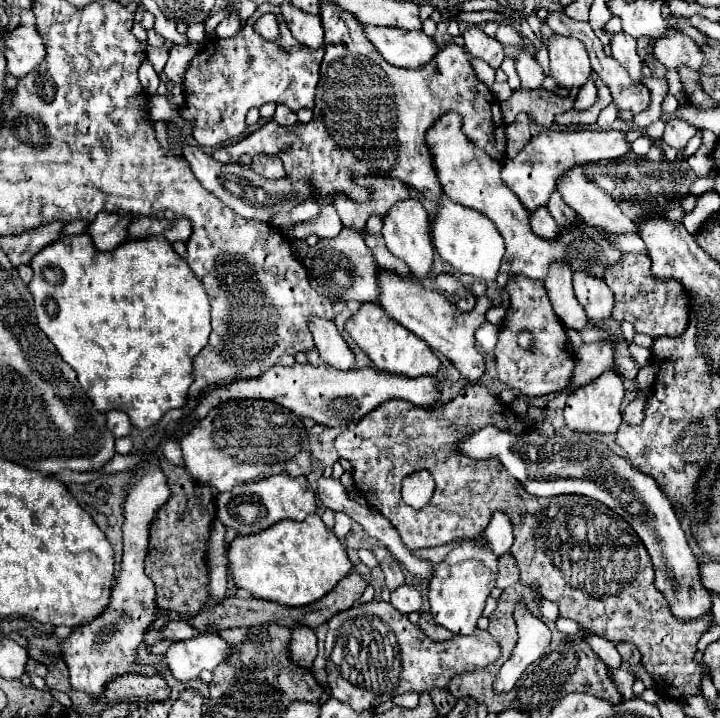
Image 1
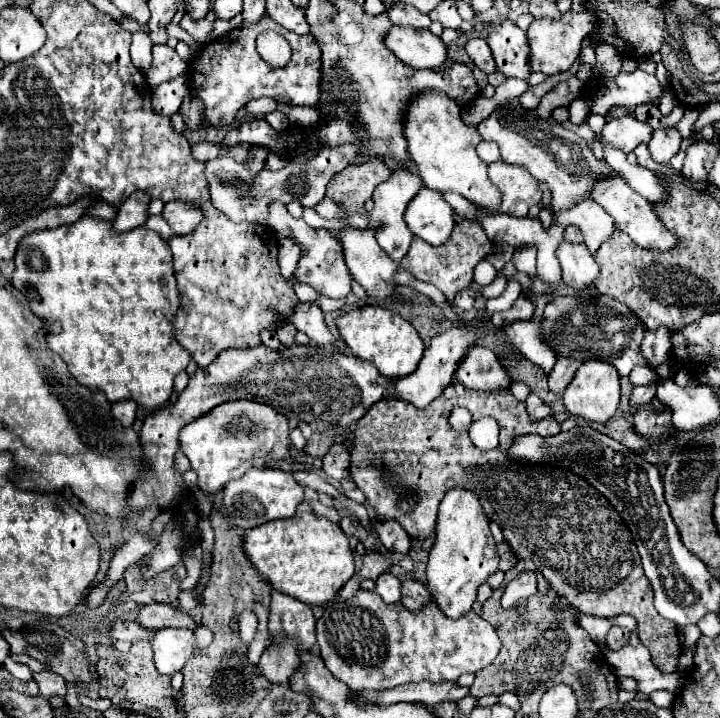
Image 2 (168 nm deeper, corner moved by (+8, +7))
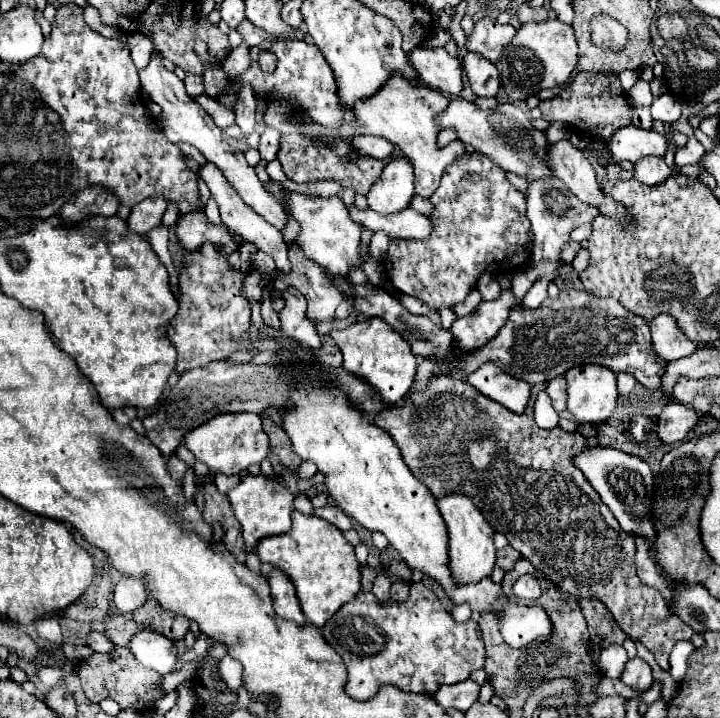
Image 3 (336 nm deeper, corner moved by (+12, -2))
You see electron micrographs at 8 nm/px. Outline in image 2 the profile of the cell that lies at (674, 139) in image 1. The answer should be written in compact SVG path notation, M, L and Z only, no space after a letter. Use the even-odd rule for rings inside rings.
M676 128L656 130L654 138L648 144L652 160L660 162L660 164L668 164L670 158L680 150L680 142L682 142L682 138L680 138Z

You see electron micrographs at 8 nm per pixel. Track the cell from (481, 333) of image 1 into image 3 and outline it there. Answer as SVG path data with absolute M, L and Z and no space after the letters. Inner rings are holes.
M558 177L554 179L544 179L540 183L530 183L528 187L528 195L526 195L526 217L532 223L532 233L534 233L534 249L528 257L528 261L524 263L524 267L518 267L512 275L512 289L514 297L520 301L526 291L542 277L554 277L560 267L564 267L566 263L560 259L560 251L566 245L566 241L570 239L570 233L580 227L582 223L590 223L598 211L588 205L588 203L580 203L580 199L576 199L576 195L572 195L568 191L568 187L564 183L560 183Z

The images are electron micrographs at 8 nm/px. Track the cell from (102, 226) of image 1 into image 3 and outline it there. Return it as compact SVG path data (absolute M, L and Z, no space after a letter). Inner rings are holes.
M144 199L142 203L138 203L136 207L132 207L130 217L128 217L128 229L140 235L146 235L150 229L158 227L162 221L162 215L166 211L168 203L166 199Z

